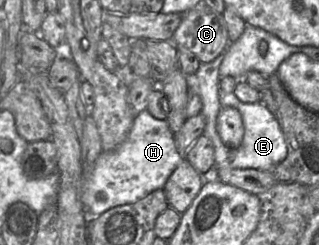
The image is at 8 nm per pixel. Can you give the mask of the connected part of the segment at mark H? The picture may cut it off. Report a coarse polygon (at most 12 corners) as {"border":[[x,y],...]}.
{"border":[[145,109],[84,173],[90,218],[163,189],[184,156]]}

